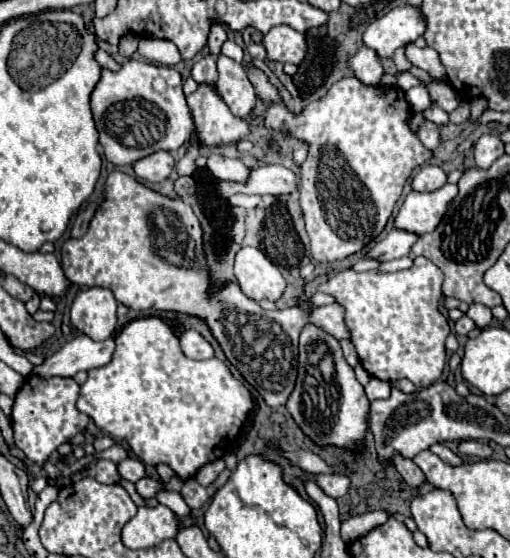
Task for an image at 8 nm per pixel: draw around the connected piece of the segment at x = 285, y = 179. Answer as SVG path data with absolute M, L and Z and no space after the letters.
M266 165L266 167L252 169L246 183L218 181L216 189L220 189L222 197L230 197L234 193L284 195L284 193L294 193L298 189L298 175L282 165Z

